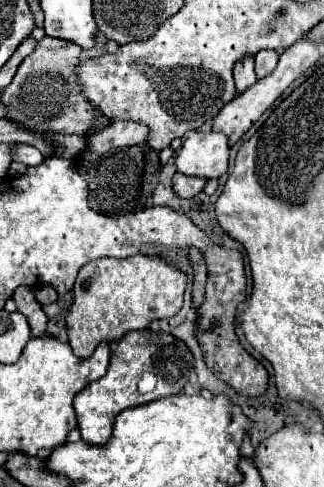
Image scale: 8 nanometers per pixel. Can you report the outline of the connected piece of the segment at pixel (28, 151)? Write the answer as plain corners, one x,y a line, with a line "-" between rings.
20,144
18,154
20,154
20,162
26,166
38,166
44,160
44,156
34,146
26,146
26,144

